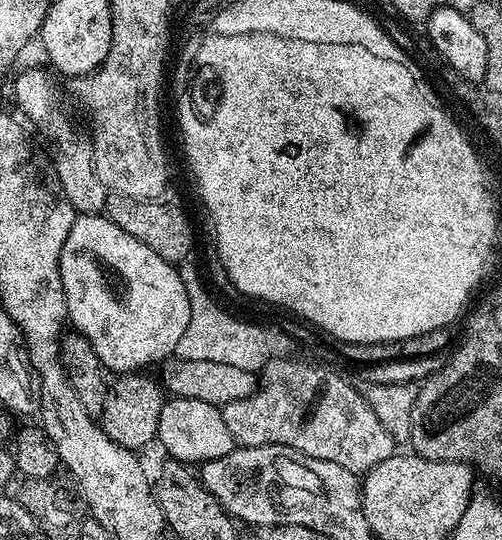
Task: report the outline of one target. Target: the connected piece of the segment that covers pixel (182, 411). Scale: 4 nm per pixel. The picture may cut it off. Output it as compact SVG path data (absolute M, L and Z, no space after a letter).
M170 397L161 405L156 441L161 442L170 459L186 464L219 460L219 456L227 456L235 449L231 432L227 432L227 424L223 424L221 407L203 404L203 400L194 398Z

